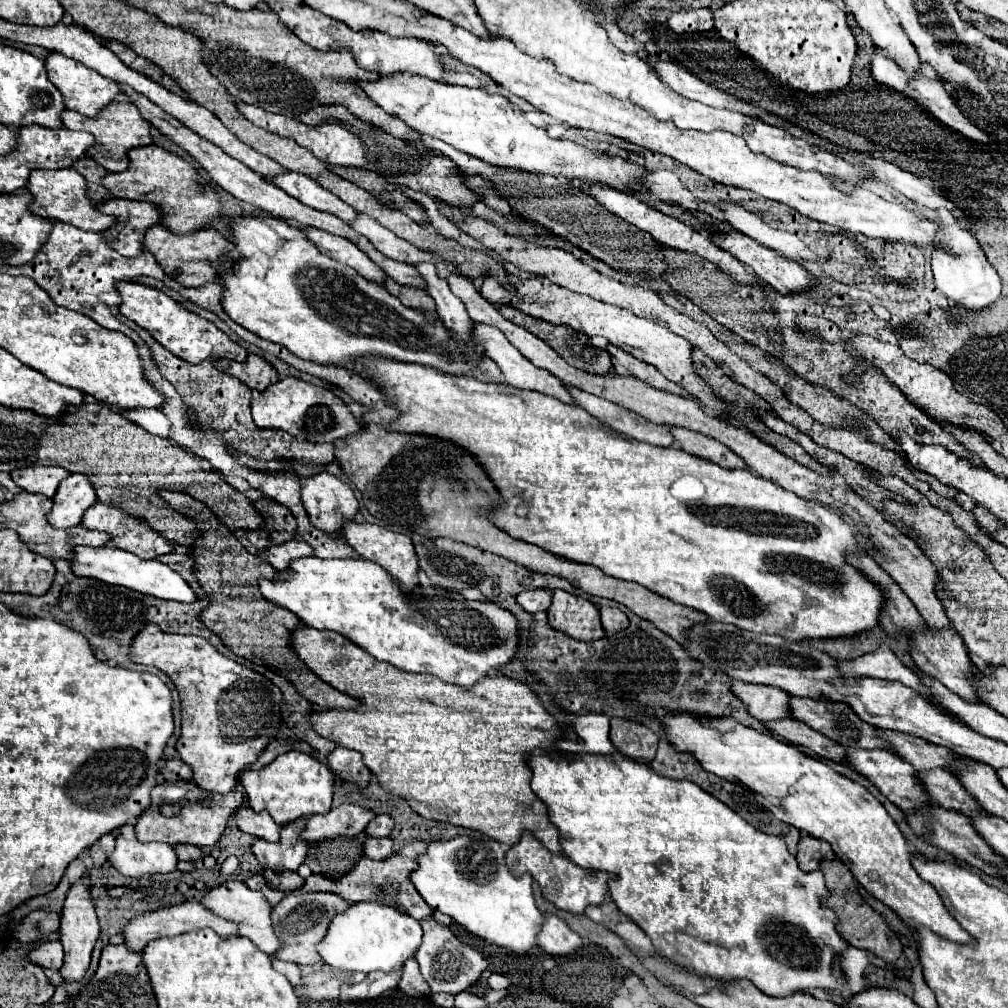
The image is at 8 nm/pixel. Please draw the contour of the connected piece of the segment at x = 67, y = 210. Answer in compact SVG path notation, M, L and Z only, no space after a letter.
M72 168L34 170L34 172L30 172L30 182L26 186L30 190L30 194L34 196L34 200L30 202L30 212L40 218L48 218L48 220L54 218L58 222L72 224L80 230L104 232L106 228L110 228L114 224L114 218L96 210L96 204L86 196L84 186L86 186L86 180Z

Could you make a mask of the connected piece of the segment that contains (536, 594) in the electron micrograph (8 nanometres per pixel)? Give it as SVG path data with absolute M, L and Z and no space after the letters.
M528 590L528 592L522 592L516 596L516 602L530 614L536 614L536 612L546 612L550 608L550 602L552 602L552 594L548 590Z

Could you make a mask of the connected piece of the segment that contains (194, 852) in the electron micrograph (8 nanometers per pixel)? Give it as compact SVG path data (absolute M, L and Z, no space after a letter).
M178 844L178 846L174 846L174 852L178 854L180 860L186 860L186 862L194 862L200 858L200 848L190 846L190 844Z

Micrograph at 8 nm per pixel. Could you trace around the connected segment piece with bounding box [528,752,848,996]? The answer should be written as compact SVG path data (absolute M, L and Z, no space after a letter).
M532 754L528 758L528 766L532 770L532 792L546 804L550 822L560 832L560 844L566 854L576 866L586 870L604 870L614 874L608 882L610 896L614 898L620 912L630 916L652 940L656 952L670 962L678 962L682 966L692 968L696 974L728 980L750 980L756 988L760 988L768 996L788 996L792 992L808 990L808 988L822 988L822 990L838 990L844 984L844 974L838 966L838 954L848 948L848 944L836 932L836 914L830 908L822 906L822 900L828 898L828 890L824 886L824 876L820 872L802 872L796 864L796 858L788 852L782 838L768 836L756 830L752 824L742 820L734 810L726 804L718 802L714 796L704 792L698 784L684 782L684 780L670 780L656 774L648 764L636 762L622 754Z

